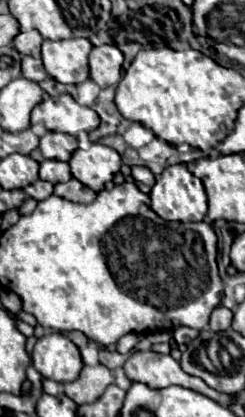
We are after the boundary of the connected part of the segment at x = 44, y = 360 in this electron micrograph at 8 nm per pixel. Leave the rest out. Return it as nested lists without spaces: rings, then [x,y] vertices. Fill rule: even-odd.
[[[58,331],[46,333],[38,339],[32,351],[32,365],[44,379],[58,383],[78,379],[84,367],[78,347]]]

